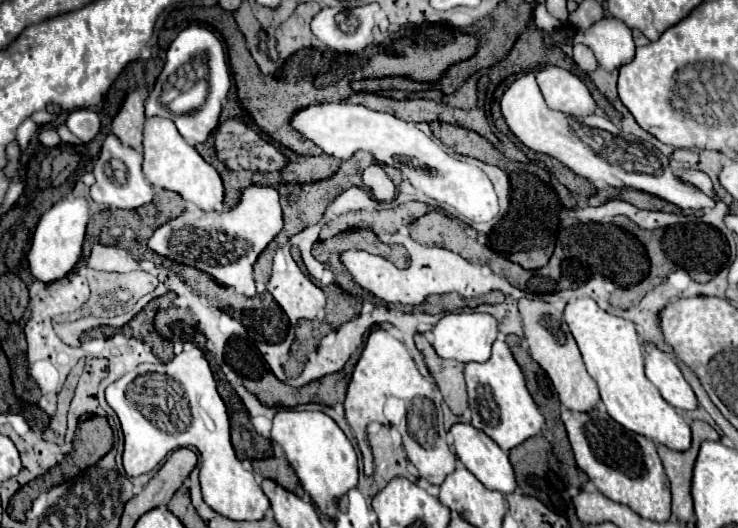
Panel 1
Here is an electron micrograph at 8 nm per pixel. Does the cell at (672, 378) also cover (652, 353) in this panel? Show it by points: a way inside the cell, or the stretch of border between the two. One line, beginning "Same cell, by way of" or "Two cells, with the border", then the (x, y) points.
Same cell, by way of (662, 368)

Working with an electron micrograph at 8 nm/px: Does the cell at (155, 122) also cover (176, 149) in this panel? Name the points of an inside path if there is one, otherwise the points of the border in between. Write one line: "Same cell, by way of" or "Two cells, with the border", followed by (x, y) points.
Same cell, by way of (165, 136)

